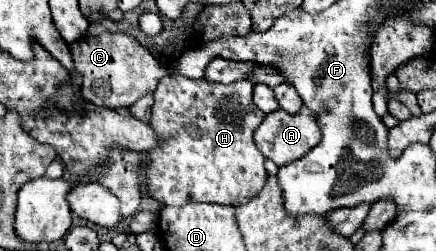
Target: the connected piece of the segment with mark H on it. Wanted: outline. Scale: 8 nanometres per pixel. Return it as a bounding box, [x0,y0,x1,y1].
[144,73,268,207]

